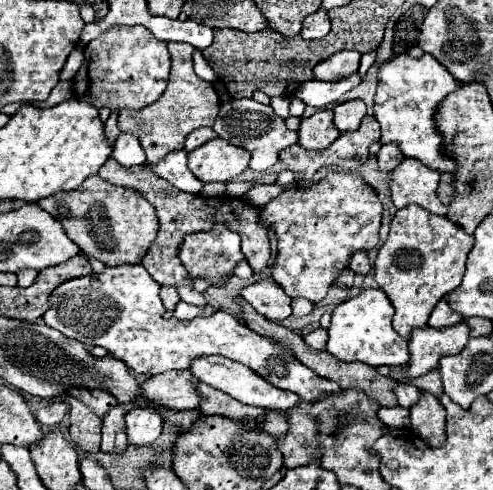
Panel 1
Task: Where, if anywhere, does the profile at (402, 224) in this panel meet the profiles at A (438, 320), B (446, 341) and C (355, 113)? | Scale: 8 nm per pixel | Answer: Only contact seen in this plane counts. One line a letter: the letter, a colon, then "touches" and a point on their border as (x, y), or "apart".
A: touches (432, 310)
B: touches (414, 328)
C: apart

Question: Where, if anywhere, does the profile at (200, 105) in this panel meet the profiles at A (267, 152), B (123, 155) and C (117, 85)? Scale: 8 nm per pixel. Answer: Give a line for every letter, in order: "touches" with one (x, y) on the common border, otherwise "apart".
A: touches (217, 113)
B: touches (138, 141)
C: touches (162, 92)

